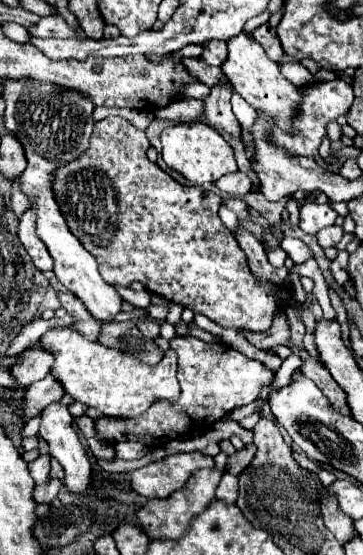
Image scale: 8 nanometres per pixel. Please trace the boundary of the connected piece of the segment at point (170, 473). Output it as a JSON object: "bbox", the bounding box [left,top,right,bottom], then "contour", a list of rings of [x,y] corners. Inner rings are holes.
{"bbox":[131,451,215,497],"contour":[[[191,451],[191,453],[177,453],[169,455],[161,461],[149,463],[137,471],[131,473],[131,487],[147,497],[169,497],[173,491],[183,489],[187,485],[187,479],[197,471],[197,469],[215,469],[215,461],[209,455],[203,455],[201,451]]]}

